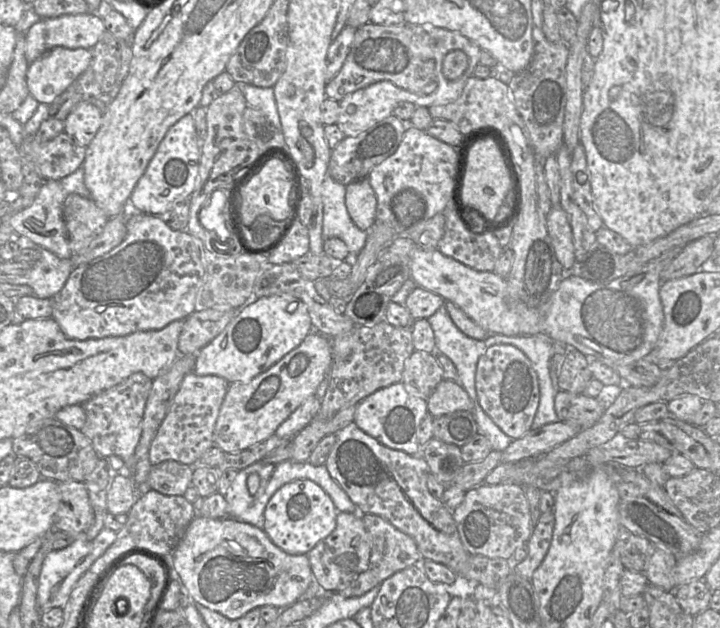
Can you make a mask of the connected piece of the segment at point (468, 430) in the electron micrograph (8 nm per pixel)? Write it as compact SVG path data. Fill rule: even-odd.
M456 411L433 419L433 436L459 447L478 435L478 426L471 412Z

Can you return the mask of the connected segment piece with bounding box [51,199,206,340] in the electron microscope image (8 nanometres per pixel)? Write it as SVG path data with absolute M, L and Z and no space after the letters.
M129 199L122 212L126 216L123 241L105 255L72 270L64 287L53 297L52 317L65 336L72 340L127 336L135 332L160 330L195 311L195 302L204 284L205 245L186 231L171 229L159 216L134 210Z

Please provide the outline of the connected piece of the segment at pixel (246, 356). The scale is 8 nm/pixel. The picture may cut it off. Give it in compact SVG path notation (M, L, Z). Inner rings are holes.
M291 294L261 297L244 305L225 329L195 355L193 372L216 375L229 383L248 383L298 347L312 331L307 306Z

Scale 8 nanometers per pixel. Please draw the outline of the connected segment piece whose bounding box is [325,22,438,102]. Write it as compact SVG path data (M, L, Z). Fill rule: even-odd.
M368 22L356 30L344 64L337 75L327 82L325 94L327 98L340 102L346 95L383 80L418 95L429 95L438 86L434 61L422 60L412 53L404 24L378 25Z

